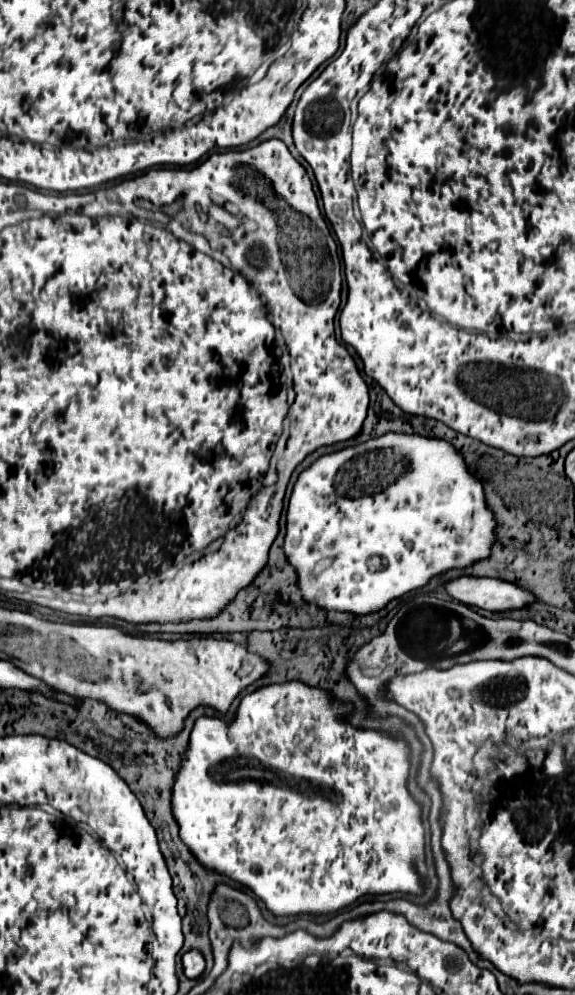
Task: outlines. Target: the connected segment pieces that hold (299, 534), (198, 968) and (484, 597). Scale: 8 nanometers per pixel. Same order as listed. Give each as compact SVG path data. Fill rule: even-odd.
M391 432L391 434L385 434L381 438L375 438L373 440L373 448L387 448L387 450L375 452L375 454L381 454L381 456L385 454L387 462L385 464L369 464L371 488L365 488L365 444L359 444L359 446L353 446L353 448L331 452L331 454L321 456L319 460L315 460L305 472L301 472L301 476L295 482L291 498L289 498L287 536L285 536L287 560L295 566L297 574L299 574L299 588L303 592L303 598L307 602L315 602L317 606L327 608L327 610L337 608L337 610L345 610L345 612L353 612L353 614L369 614L369 612L381 610L389 600L413 590L413 588L425 586L431 576L437 576L437 574L441 574L445 570L451 570L451 568L465 568L465 566L489 556L489 548L491 548L491 544L495 540L495 532L493 532L495 530L495 520L493 520L491 510L485 504L483 486L481 486L481 482L477 482L467 472L463 458L459 456L459 452L453 450L451 444L447 444L445 440L437 440L437 438L423 438L423 436L417 436L417 434L393 434ZM389 448L397 448L397 452L409 452L409 472L405 472L405 458L393 454L393 450L389 450Z
M189 950L183 954L183 970L187 978L199 978L205 970L205 958L199 950Z
M459 576L445 582L445 590L449 596L453 596L463 604L493 610L493 612L521 608L535 602L531 592L519 588L517 584L497 580L497 578Z

